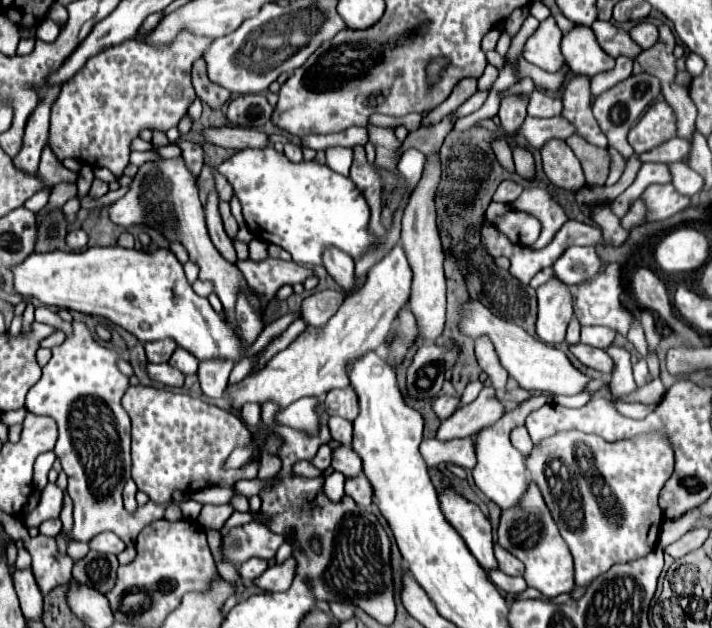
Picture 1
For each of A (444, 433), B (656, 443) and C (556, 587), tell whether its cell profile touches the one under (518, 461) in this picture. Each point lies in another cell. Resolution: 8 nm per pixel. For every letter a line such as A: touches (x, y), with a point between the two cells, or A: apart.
A: touches (488, 425)
B: touches (526, 468)
C: touches (520, 498)

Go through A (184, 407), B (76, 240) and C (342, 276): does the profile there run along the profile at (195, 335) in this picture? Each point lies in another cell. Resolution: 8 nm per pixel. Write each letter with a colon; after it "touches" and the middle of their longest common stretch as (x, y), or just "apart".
A: apart
B: touches (78, 250)
C: apart

